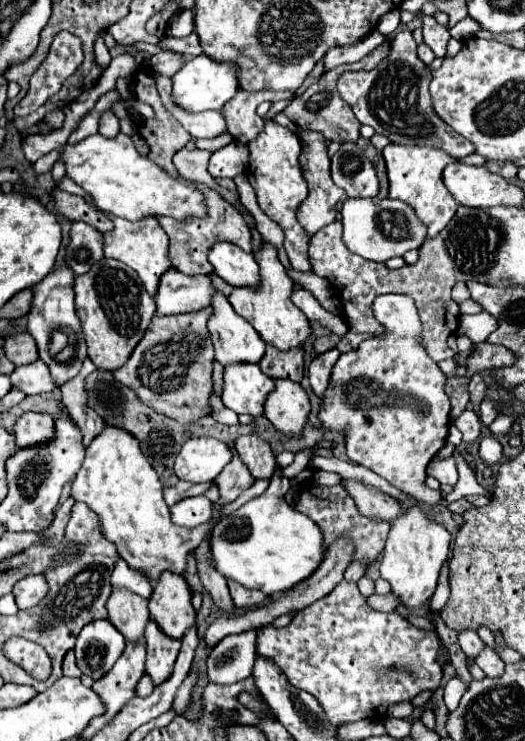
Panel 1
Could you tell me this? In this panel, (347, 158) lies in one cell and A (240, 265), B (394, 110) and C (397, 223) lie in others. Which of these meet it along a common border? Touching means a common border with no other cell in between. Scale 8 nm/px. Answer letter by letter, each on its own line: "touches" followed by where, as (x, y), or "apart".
A: apart
B: apart
C: touches (360, 197)

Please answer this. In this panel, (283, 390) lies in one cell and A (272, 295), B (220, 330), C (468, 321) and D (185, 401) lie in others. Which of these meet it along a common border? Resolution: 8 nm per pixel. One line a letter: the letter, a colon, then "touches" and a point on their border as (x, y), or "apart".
A: apart
B: apart
C: apart
D: apart

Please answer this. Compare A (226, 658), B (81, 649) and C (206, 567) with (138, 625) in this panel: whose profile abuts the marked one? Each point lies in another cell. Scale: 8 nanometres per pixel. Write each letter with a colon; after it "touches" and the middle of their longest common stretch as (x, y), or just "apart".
A: apart
B: touches (117, 629)
C: apart

